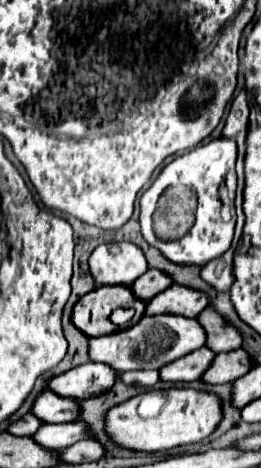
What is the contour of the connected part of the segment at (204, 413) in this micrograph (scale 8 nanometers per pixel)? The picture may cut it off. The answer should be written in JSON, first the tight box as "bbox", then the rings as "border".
{"bbox":[105,387,223,451],"border":[[[181,387],[181,389],[169,389],[169,405],[155,417],[155,419],[143,419],[137,413],[137,405],[139,405],[139,395],[115,405],[105,419],[105,429],[109,433],[109,437],[127,449],[135,449],[135,451],[165,451],[165,449],[173,449],[179,445],[189,445],[189,443],[197,443],[205,437],[209,437],[217,425],[223,419],[223,407],[221,407],[221,397],[217,397],[215,393],[207,393],[201,389],[189,389],[189,387]]]}

